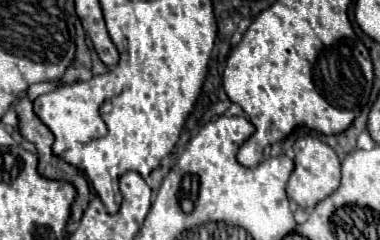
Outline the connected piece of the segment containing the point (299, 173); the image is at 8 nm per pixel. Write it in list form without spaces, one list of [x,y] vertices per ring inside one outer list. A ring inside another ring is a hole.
[[[302,136],[294,142],[294,172],[286,184],[288,198],[300,208],[314,208],[320,200],[328,198],[340,186],[340,160],[336,152],[314,136]]]

